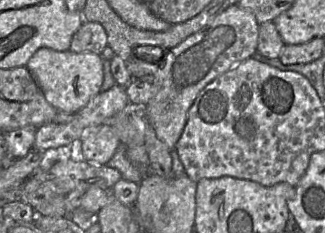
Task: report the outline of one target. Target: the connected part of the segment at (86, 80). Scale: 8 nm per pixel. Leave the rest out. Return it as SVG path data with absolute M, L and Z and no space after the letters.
M42 47L30 57L26 67L40 87L46 100L57 111L67 113L75 113L84 107L100 92L104 80L103 58L101 55L92 52L75 53L70 50L56 51Z

